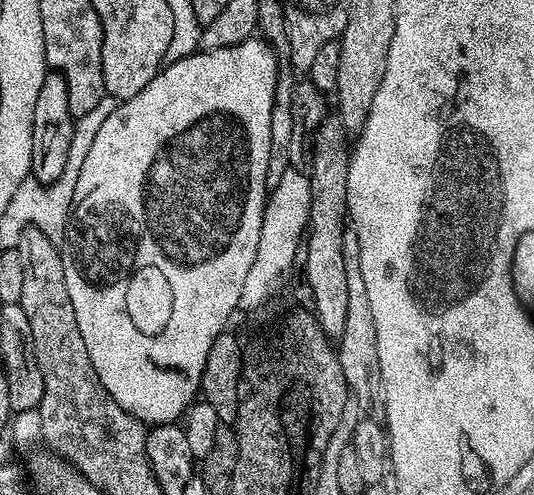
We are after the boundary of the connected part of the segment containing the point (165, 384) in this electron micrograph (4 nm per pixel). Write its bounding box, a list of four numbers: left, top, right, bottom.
[60,37,277,425]

